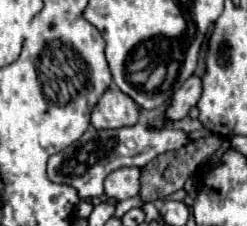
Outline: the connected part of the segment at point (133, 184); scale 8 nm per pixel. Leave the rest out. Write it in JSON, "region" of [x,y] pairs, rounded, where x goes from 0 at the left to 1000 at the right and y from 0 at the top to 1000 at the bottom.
{"region":[[[551,739],[462,748],[421,792],[421,854],[453,881],[478,881],[478,889],[543,872],[567,845],[559,783],[567,783],[567,748],[551,748]]]}

